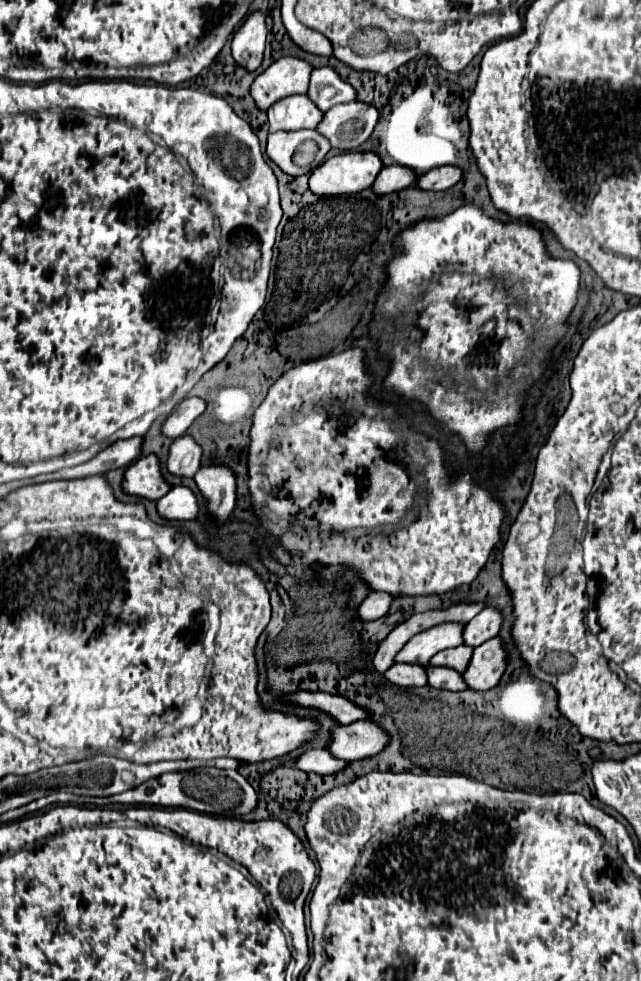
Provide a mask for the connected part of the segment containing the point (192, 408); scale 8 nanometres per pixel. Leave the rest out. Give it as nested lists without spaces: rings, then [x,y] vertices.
[[[188,397],[184,399],[180,405],[176,405],[176,409],[172,411],[172,415],[168,415],[162,423],[162,435],[176,439],[180,435],[186,433],[186,429],[192,425],[192,421],[204,413],[206,403],[200,397]]]

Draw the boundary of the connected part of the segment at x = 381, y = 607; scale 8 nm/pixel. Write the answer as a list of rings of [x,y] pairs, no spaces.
[[[372,591],[364,601],[362,605],[358,607],[356,611],[356,617],[360,621],[374,621],[382,615],[386,615],[386,611],[390,609],[390,603],[394,601],[394,597],[390,597],[388,593],[376,593]]]

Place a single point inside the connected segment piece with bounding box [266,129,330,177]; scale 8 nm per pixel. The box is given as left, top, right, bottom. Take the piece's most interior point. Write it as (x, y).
(281, 145)

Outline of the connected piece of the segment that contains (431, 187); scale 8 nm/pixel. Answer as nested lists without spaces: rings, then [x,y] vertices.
[[[444,165],[420,175],[416,181],[416,187],[422,191],[446,191],[454,187],[460,179],[462,179],[462,171],[458,167]]]

